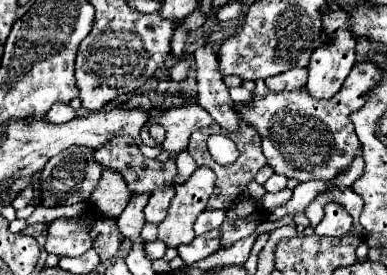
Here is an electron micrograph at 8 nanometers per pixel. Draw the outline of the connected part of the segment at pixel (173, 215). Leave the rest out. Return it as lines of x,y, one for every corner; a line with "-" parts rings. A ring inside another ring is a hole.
200,167
184,185
176,187
168,215
158,225
158,239
166,243
166,247
178,247
180,243
190,243
196,237
192,225
212,195
214,179
216,175
212,169

